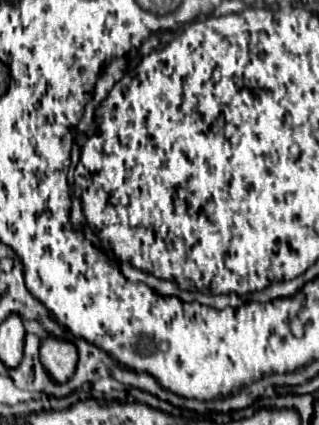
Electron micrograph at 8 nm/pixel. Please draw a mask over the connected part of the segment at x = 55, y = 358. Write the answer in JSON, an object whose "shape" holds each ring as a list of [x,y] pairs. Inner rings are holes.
{"shape":[[[48,336],[40,346],[40,360],[56,382],[66,382],[78,364],[78,350],[70,342]]]}

